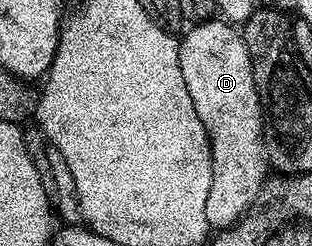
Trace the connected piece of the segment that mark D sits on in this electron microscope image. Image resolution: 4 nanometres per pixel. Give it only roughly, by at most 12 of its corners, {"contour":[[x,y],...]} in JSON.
{"contour":[[220,18],[177,45],[209,135],[210,229],[265,184],[265,121],[244,35]]}

